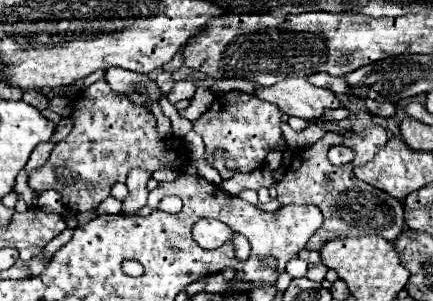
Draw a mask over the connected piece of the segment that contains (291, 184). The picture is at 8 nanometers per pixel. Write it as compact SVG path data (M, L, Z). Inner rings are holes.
M372 126L366 134L356 134L354 138L346 138L340 134L324 134L316 144L310 148L298 150L292 158L292 164L286 176L276 184L278 202L280 206L288 204L314 204L324 214L324 224L316 230L316 234L306 242L306 250L318 250L322 242L330 238L344 238L344 236L368 236L378 234L386 240L394 240L404 228L404 204L390 194L376 190L374 186L358 180L354 176L354 167L361 166L374 158L377 152L386 144L386 130L380 126ZM334 144L352 146L356 153L352 164L334 166L328 160L328 150Z

